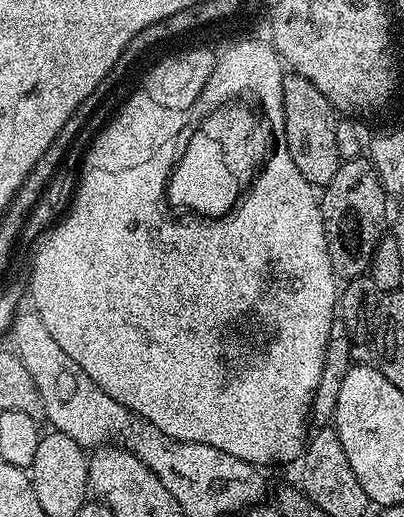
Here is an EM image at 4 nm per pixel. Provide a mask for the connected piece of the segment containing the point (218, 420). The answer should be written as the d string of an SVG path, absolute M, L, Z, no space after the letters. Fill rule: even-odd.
M142 89L137 90L137 95L130 96L121 105L120 115L114 116L101 129L92 147L100 151L104 159L96 159L81 169L80 184L72 199L72 212L45 237L44 244L32 259L31 306L50 335L62 345L62 353L66 353L90 381L97 383L126 410L153 423L162 433L178 441L214 445L214 449L222 449L222 453L230 453L230 457L238 457L261 469L269 469L275 463L295 464L304 454L310 438L312 398L322 377L326 341L338 315L338 276L332 270L317 188L298 173L298 165L294 165L288 147L280 147L276 159L268 163L264 179L256 183L252 199L248 199L232 219L224 219L224 223L192 223L192 227L176 227L176 223L164 219L164 203L160 203L160 179L164 179L164 171L168 171L168 163L172 163L172 155L176 155L176 147L172 147L168 139L172 139L176 131L180 131L176 111L158 105L154 97Z

